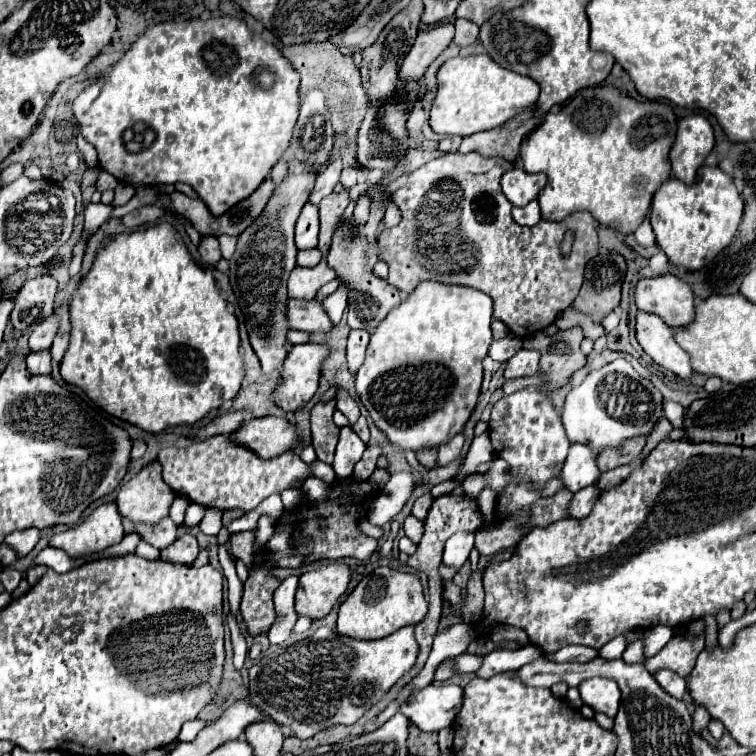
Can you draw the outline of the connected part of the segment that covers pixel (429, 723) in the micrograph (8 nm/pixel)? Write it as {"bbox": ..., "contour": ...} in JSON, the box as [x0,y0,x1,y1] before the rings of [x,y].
{"bbox":[400,683,462,731],"contour":[[[440,683],[412,693],[400,711],[422,731],[440,731],[454,723],[460,703],[462,687]]]}

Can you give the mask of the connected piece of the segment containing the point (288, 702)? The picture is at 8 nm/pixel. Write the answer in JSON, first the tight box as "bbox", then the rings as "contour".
{"bbox":[250,625,418,737],"contour":[[[414,625],[376,641],[354,641],[328,627],[314,635],[284,645],[272,645],[268,653],[250,667],[250,701],[270,715],[276,723],[286,725],[296,737],[312,737],[330,725],[356,723],[388,689],[412,669],[418,657]]]}

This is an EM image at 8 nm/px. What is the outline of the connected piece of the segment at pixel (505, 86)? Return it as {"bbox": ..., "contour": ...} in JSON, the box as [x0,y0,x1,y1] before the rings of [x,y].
{"bbox":[430,53,538,137],"contour":[[[488,53],[448,59],[438,71],[438,93],[430,111],[430,127],[440,135],[468,137],[502,127],[538,101],[538,83],[500,67]]]}

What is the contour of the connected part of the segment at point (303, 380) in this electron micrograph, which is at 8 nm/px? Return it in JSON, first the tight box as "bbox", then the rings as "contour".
{"bbox":[274,343,330,411],"contour":[[[302,343],[288,353],[282,371],[282,383],[276,387],[274,401],[284,411],[296,411],[306,405],[318,389],[322,363],[330,355],[328,345]]]}

